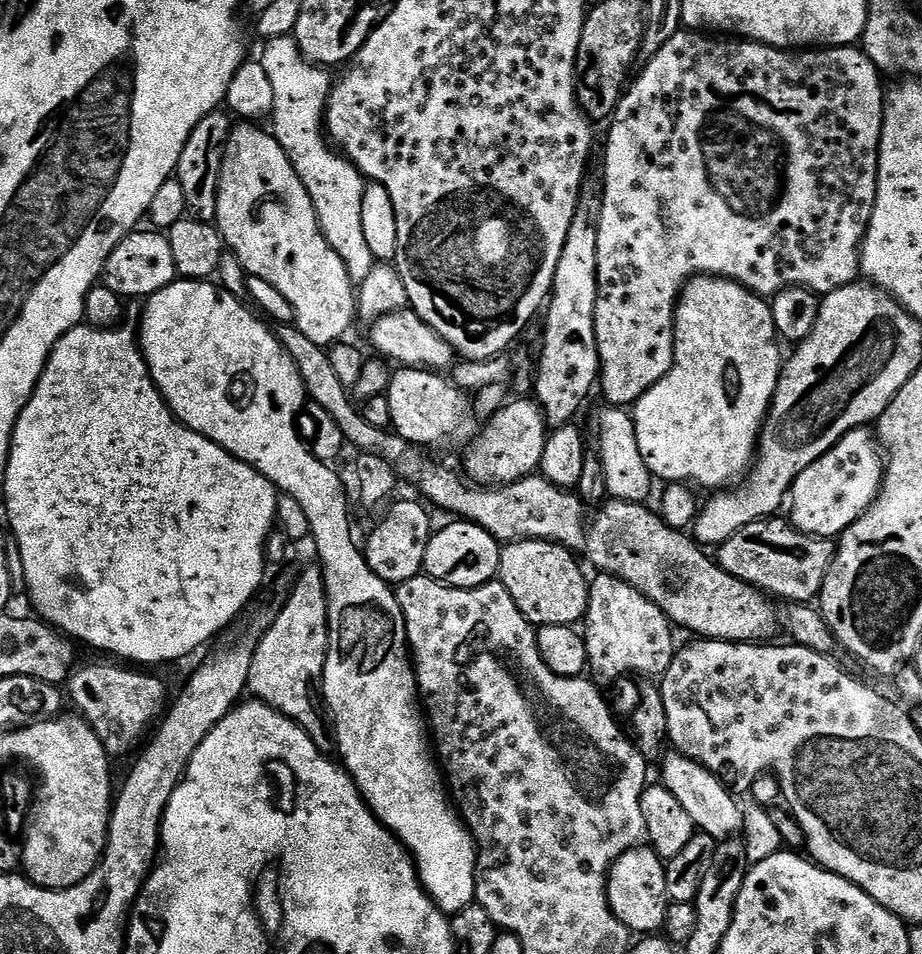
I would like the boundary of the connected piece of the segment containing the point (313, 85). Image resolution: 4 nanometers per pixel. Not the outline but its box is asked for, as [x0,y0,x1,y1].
[258,36,374,282]

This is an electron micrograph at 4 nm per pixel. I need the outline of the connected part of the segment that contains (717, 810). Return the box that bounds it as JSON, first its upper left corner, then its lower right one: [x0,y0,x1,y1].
[661,752,742,841]

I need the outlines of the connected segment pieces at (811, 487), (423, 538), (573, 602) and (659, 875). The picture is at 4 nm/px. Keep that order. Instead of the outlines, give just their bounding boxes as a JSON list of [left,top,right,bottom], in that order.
[[790,427,884,537],[362,499,434,586],[499,540,589,626],[606,846,668,934]]

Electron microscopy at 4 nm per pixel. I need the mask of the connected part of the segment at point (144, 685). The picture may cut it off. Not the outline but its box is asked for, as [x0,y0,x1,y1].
[66,664,165,758]

